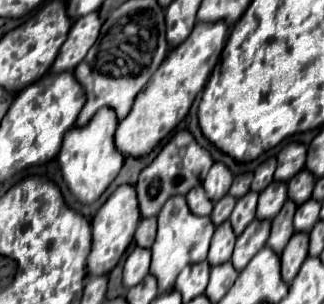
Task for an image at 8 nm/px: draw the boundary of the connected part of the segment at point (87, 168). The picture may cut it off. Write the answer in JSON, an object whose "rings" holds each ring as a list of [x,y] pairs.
{"rings":[[[103,107],[93,115],[93,119],[85,127],[73,127],[63,137],[63,145],[57,155],[57,161],[59,161],[59,167],[69,191],[81,203],[97,201],[101,193],[109,187],[109,183],[117,177],[123,165],[125,157],[115,147],[115,141],[113,141],[115,129],[117,129],[115,111],[109,107]]]}

